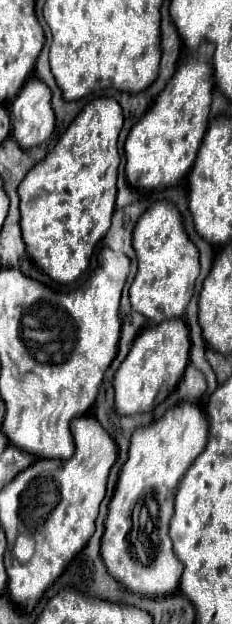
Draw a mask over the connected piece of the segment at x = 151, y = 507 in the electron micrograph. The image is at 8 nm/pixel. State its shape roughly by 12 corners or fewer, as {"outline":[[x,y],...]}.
{"outline":[[176,403],[132,435],[102,535],[132,593],[178,591],[172,499],[208,419]]}

